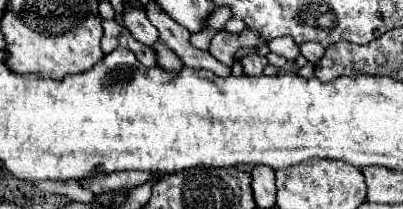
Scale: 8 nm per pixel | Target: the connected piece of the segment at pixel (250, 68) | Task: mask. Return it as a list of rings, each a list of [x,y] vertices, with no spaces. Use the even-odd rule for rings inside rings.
[[[250,53],[242,59],[242,65],[244,65],[244,75],[262,75],[264,67],[268,65],[268,59],[260,57],[258,53]]]

